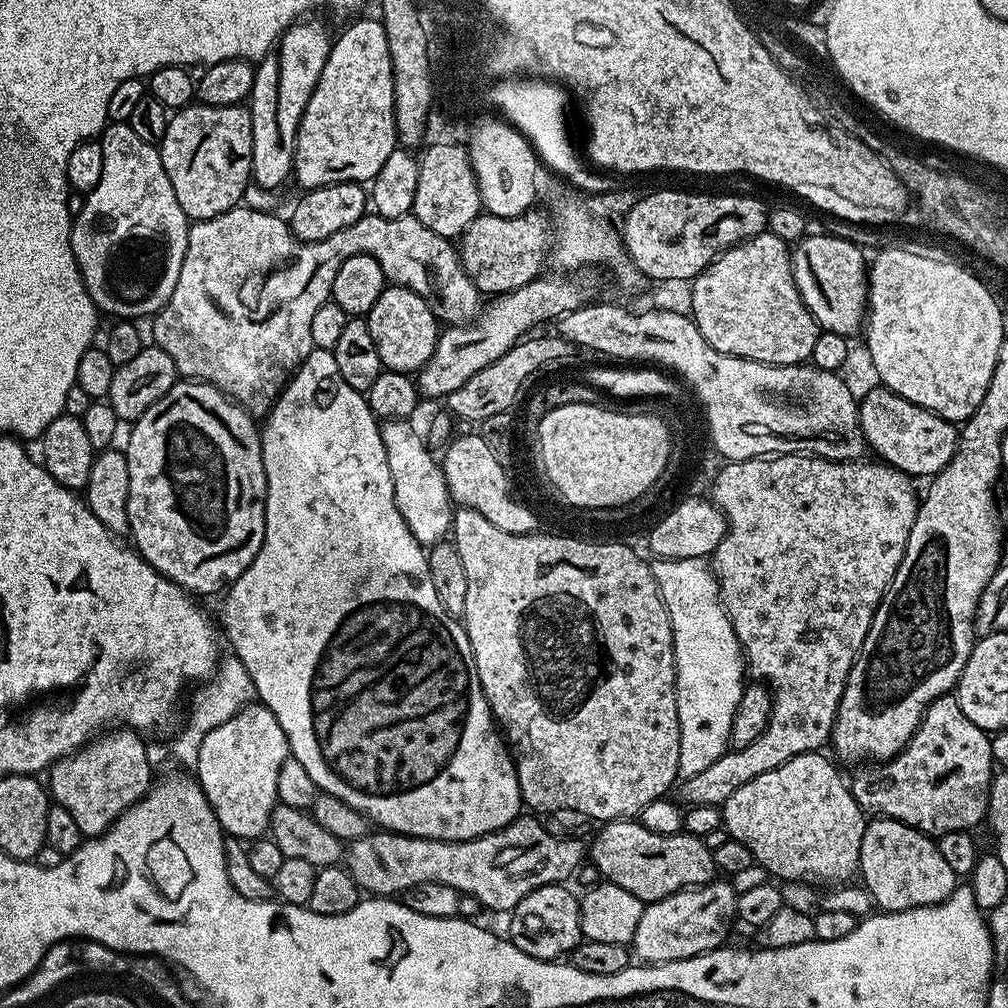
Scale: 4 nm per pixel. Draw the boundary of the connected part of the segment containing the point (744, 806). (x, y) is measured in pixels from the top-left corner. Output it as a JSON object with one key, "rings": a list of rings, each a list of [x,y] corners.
{"rings":[[[817,750],[798,754],[774,770],[750,778],[722,805],[722,828],[731,839],[742,842],[750,850],[753,861],[761,864],[777,881],[805,880],[808,884],[836,886],[848,882],[857,875],[860,867],[862,834],[866,823],[866,813],[860,809],[852,796],[847,779],[840,777],[840,772],[824,757],[823,751]]]}

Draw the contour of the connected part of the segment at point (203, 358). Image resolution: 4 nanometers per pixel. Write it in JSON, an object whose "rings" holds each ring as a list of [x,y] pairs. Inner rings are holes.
{"rings":[[[237,206],[226,210],[226,214],[218,214],[218,218],[206,218],[195,221],[188,229],[188,245],[186,246],[186,256],[182,258],[182,270],[178,273],[178,283],[174,286],[174,294],[166,302],[166,306],[156,313],[152,324],[152,336],[155,347],[166,350],[170,358],[174,358],[174,366],[181,377],[189,380],[203,380],[205,384],[213,384],[215,388],[226,393],[231,400],[236,401],[241,408],[248,411],[248,415],[253,418],[267,417],[272,405],[280,396],[280,391],[287,386],[292,378],[293,372],[300,367],[300,364],[312,352],[312,339],[310,338],[310,325],[314,319],[314,314],[318,306],[322,306],[327,300],[332,299],[332,287],[334,277],[338,275],[338,270],[346,258],[354,258],[358,254],[372,256],[382,266],[382,274],[389,285],[409,288],[414,294],[418,294],[436,315],[437,321],[445,325],[466,324],[469,320],[475,320],[480,315],[482,307],[482,293],[476,289],[474,282],[466,274],[466,270],[460,261],[460,254],[457,245],[449,237],[442,234],[434,234],[430,226],[422,226],[418,218],[414,215],[403,216],[402,218],[382,218],[375,214],[366,214],[358,218],[346,230],[338,230],[338,234],[330,234],[330,238],[322,238],[318,242],[306,242],[299,240],[293,234],[289,221],[280,217],[276,212],[259,212],[250,210],[243,206]]]}

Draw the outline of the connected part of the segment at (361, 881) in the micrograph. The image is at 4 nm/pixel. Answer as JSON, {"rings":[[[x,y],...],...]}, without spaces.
{"rings":[[[527,814],[511,820],[505,828],[473,840],[431,840],[421,836],[401,836],[398,832],[387,830],[372,830],[367,836],[347,845],[346,870],[354,878],[357,888],[376,898],[395,897],[410,886],[418,886],[418,882],[442,882],[442,886],[454,886],[454,890],[470,894],[470,898],[480,903],[481,909],[508,914],[518,906],[518,902],[522,902],[522,898],[526,898],[526,894],[547,884],[567,881],[567,876],[583,860],[585,863],[586,848],[578,840],[548,833],[540,820],[531,820]]]}

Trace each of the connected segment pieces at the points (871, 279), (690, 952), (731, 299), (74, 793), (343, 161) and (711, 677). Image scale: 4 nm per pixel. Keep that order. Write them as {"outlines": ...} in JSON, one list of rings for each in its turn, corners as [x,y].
{"outlines":[[[[900,246],[887,247],[875,253],[876,261],[871,261],[868,268],[868,310],[866,313],[866,333],[868,332],[868,356],[872,359],[872,368],[883,387],[894,394],[938,414],[942,418],[953,422],[969,420],[978,410],[982,398],[986,398],[986,390],[990,386],[990,378],[998,363],[998,354],[1002,342],[1006,339],[1004,332],[1004,316],[1000,313],[1000,304],[995,300],[994,292],[983,284],[976,276],[975,271],[967,270],[952,260],[939,260],[936,256],[927,256],[924,252],[911,252]]],[[[724,878],[711,880],[708,884],[700,884],[697,888],[683,888],[680,892],[670,894],[661,900],[654,900],[645,903],[642,919],[638,921],[638,930],[634,934],[630,945],[631,951],[634,953],[637,961],[649,964],[669,964],[670,962],[678,962],[686,958],[694,958],[700,956],[704,952],[712,952],[715,948],[721,947],[729,939],[730,933],[733,931],[736,915],[736,898],[737,889],[732,889],[727,884],[729,881]]],[[[765,230],[723,252],[710,266],[696,275],[690,288],[690,315],[698,330],[702,330],[702,338],[706,338],[706,342],[710,342],[714,350],[763,364],[803,364],[811,361],[814,342],[818,342],[818,334],[822,329],[798,294],[792,273],[790,245],[773,232]]],[[[120,726],[105,731],[82,748],[63,756],[47,773],[46,788],[51,799],[61,804],[78,825],[81,837],[101,836],[130,806],[137,804],[154,783],[148,748],[141,733]]],[[[379,19],[356,20],[341,36],[337,35],[332,41],[332,49],[326,58],[326,66],[322,66],[322,78],[318,78],[318,86],[314,94],[310,94],[310,102],[306,102],[306,110],[302,114],[302,122],[298,126],[298,138],[296,139],[296,153],[294,154],[294,166],[292,176],[301,184],[301,189],[321,188],[338,182],[354,182],[364,184],[370,182],[382,170],[382,162],[390,158],[390,154],[398,147],[396,139],[396,114],[394,112],[394,66],[390,56],[390,42],[386,38],[386,30]]],[[[682,558],[681,560],[657,559],[652,564],[652,573],[656,579],[656,585],[660,591],[660,596],[664,600],[664,605],[670,618],[672,627],[672,649],[676,659],[676,705],[678,706],[678,726],[680,727],[680,753],[678,754],[678,770],[680,776],[687,778],[694,774],[702,774],[706,766],[714,766],[714,762],[719,760],[725,752],[729,751],[728,738],[730,736],[730,722],[734,722],[734,710],[738,710],[738,698],[742,698],[746,683],[746,661],[744,652],[740,648],[738,638],[734,634],[734,626],[730,618],[724,612],[724,606],[720,603],[720,587],[716,585],[716,576],[712,573],[709,561],[704,558]]]]}

